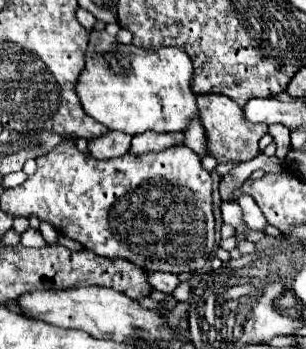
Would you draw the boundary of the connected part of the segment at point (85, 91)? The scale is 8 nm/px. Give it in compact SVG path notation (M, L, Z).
M105 30L89 32L89 46L85 56L85 70L77 80L77 96L83 104L83 110L93 116L97 122L107 126L109 130L121 130L131 136L143 134L147 130L153 132L183 132L191 118L197 118L197 102L191 92L191 76L193 66L189 56L181 52L181 48L161 48L161 50L141 50L133 44L119 44Z

